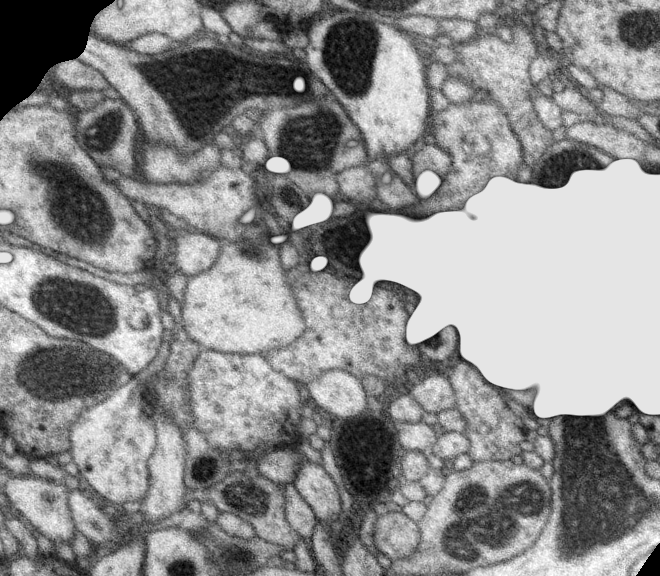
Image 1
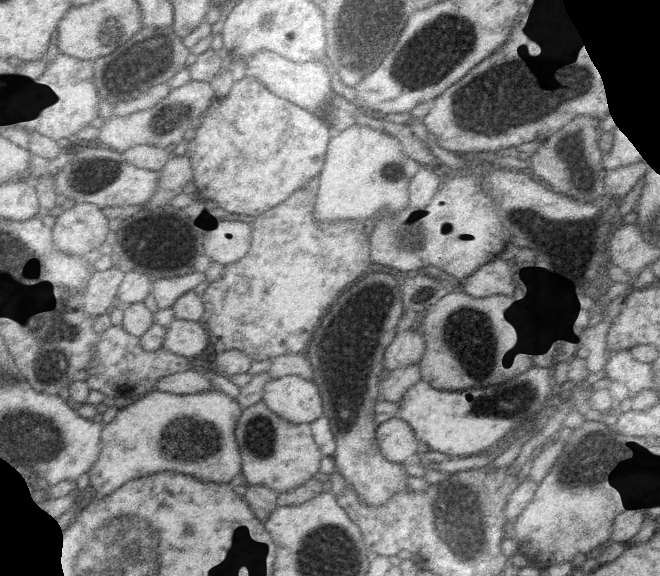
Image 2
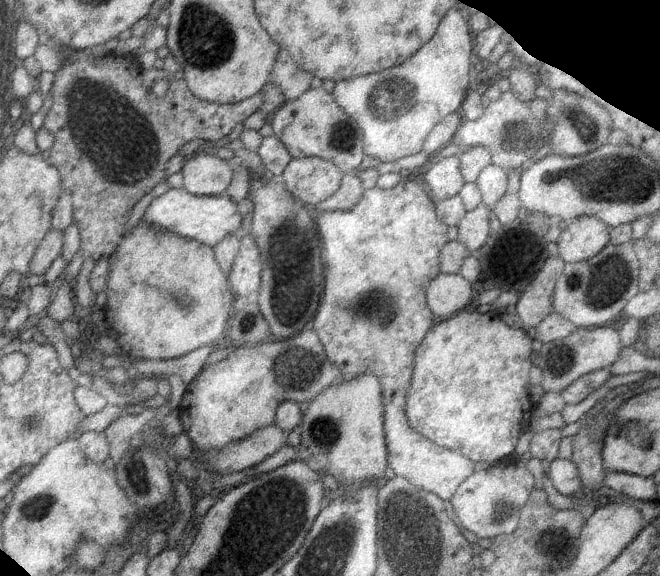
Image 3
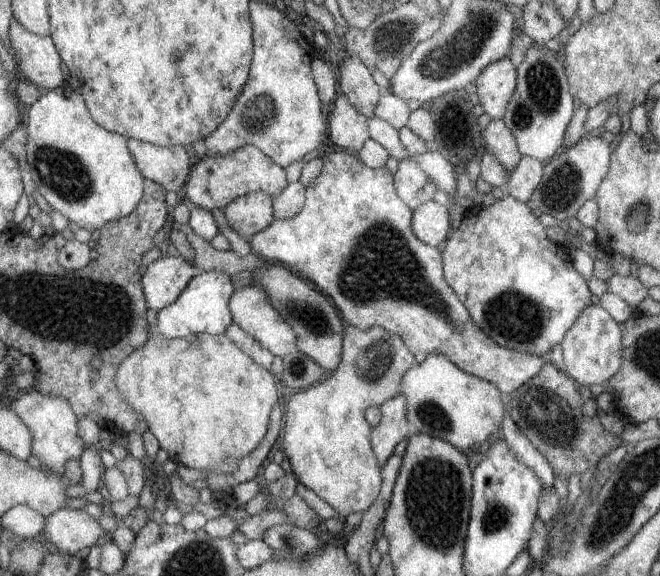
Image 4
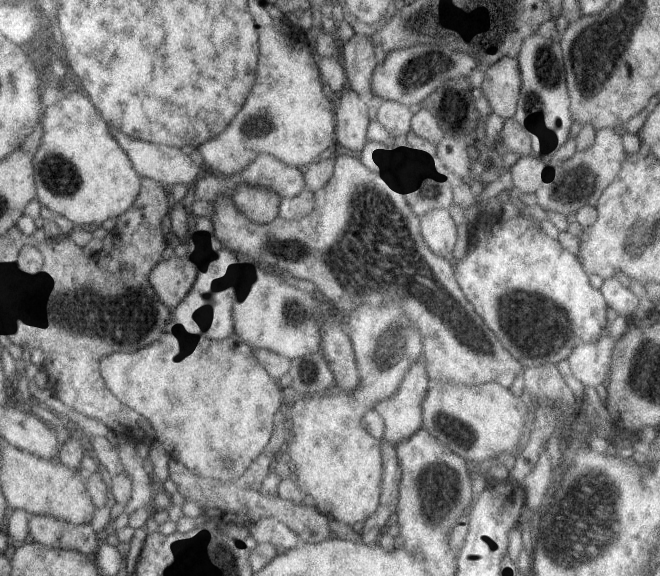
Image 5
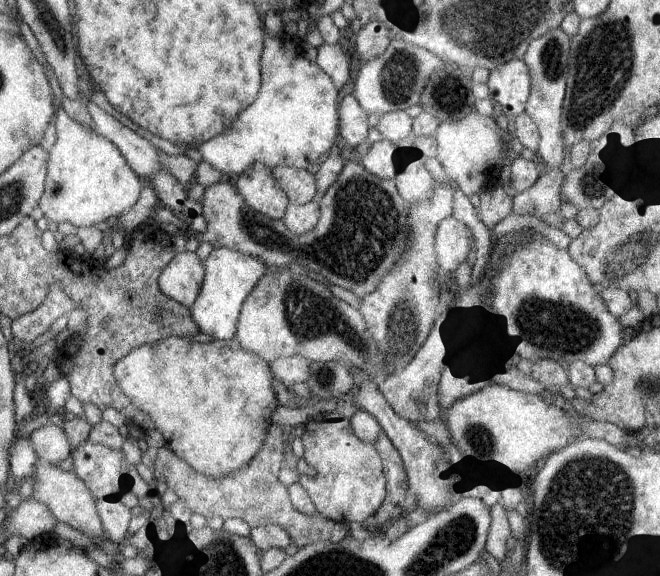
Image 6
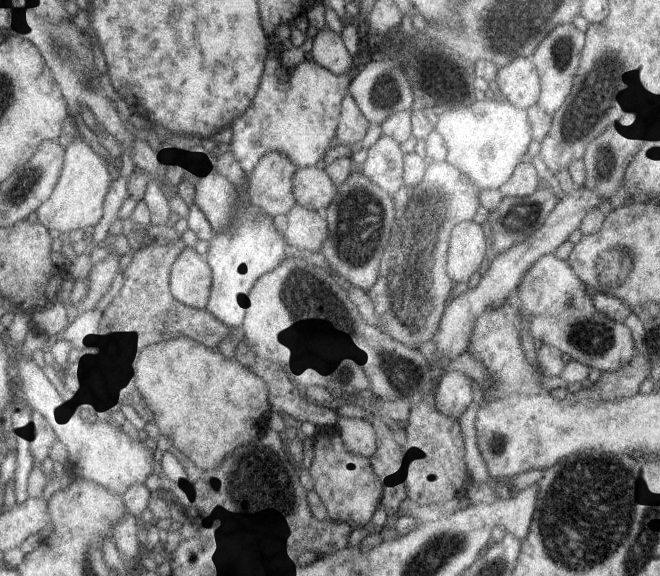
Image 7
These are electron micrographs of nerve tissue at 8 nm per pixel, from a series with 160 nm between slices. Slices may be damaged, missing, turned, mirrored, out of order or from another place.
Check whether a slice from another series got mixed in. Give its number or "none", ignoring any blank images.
none

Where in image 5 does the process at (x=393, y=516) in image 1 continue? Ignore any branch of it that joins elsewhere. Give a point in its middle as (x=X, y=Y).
(x=501, y=86)

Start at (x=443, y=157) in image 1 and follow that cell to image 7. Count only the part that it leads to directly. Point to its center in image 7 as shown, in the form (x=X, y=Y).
(x=190, y=282)

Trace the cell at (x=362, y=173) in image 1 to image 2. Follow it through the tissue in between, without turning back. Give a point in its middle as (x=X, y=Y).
(x=405, y=349)

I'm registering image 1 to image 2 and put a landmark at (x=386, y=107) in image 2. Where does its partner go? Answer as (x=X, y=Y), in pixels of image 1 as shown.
(x=143, y=320)

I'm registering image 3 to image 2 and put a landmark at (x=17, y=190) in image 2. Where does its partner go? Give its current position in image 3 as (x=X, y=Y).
(x=655, y=243)

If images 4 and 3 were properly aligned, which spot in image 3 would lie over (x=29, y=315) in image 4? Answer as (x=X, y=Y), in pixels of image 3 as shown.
(x=81, y=116)

